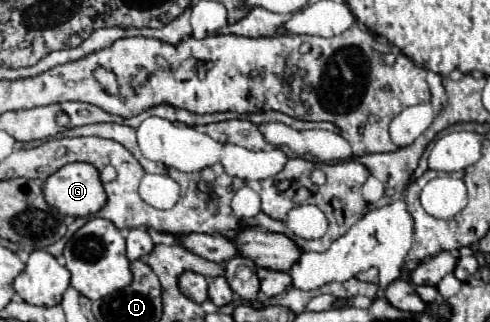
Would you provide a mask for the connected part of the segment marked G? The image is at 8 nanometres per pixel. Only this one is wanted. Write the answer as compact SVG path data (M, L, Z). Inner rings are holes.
M67 163L43 183L45 201L69 217L97 213L105 205L99 171L89 163Z

